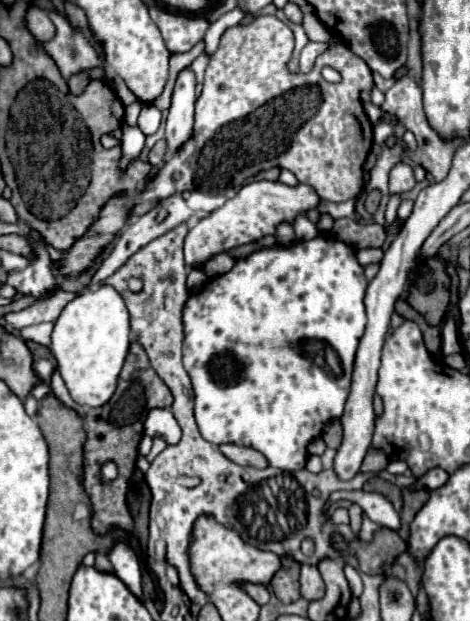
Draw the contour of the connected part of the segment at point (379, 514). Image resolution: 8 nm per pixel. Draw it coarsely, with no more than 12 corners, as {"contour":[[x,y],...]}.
{"contour":[[338,491],[323,507],[347,499],[358,503],[380,527],[400,531],[392,503],[366,491]]}

